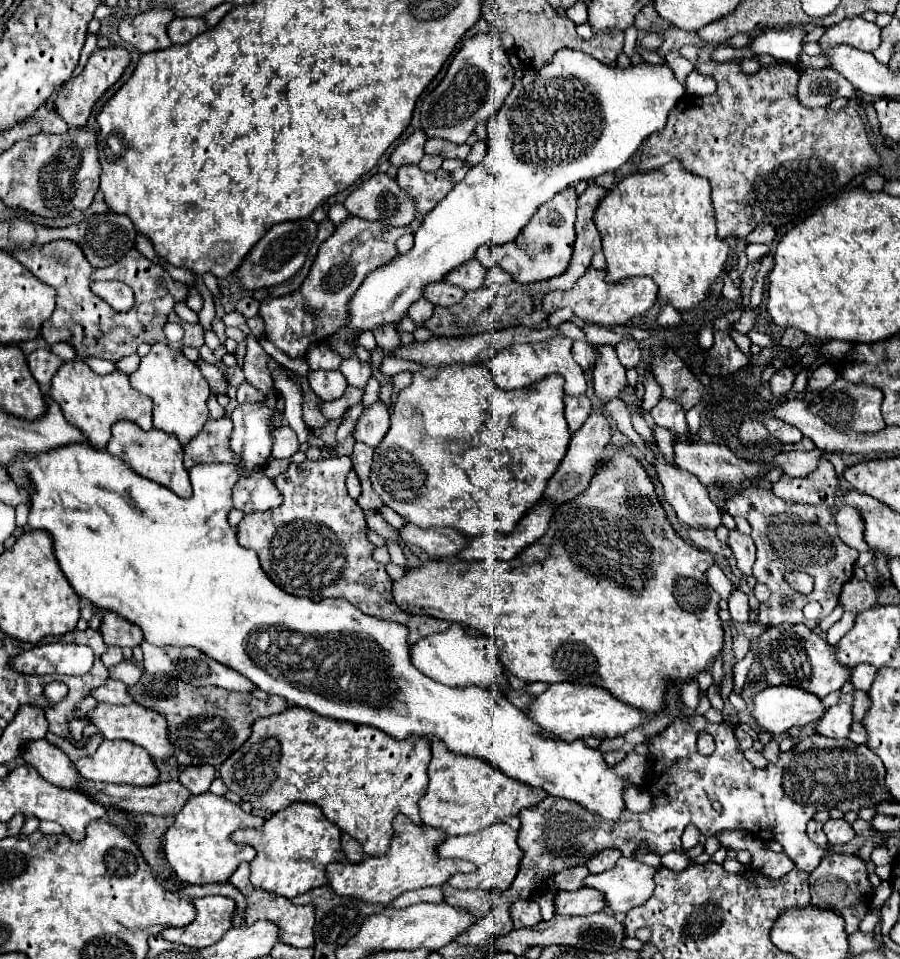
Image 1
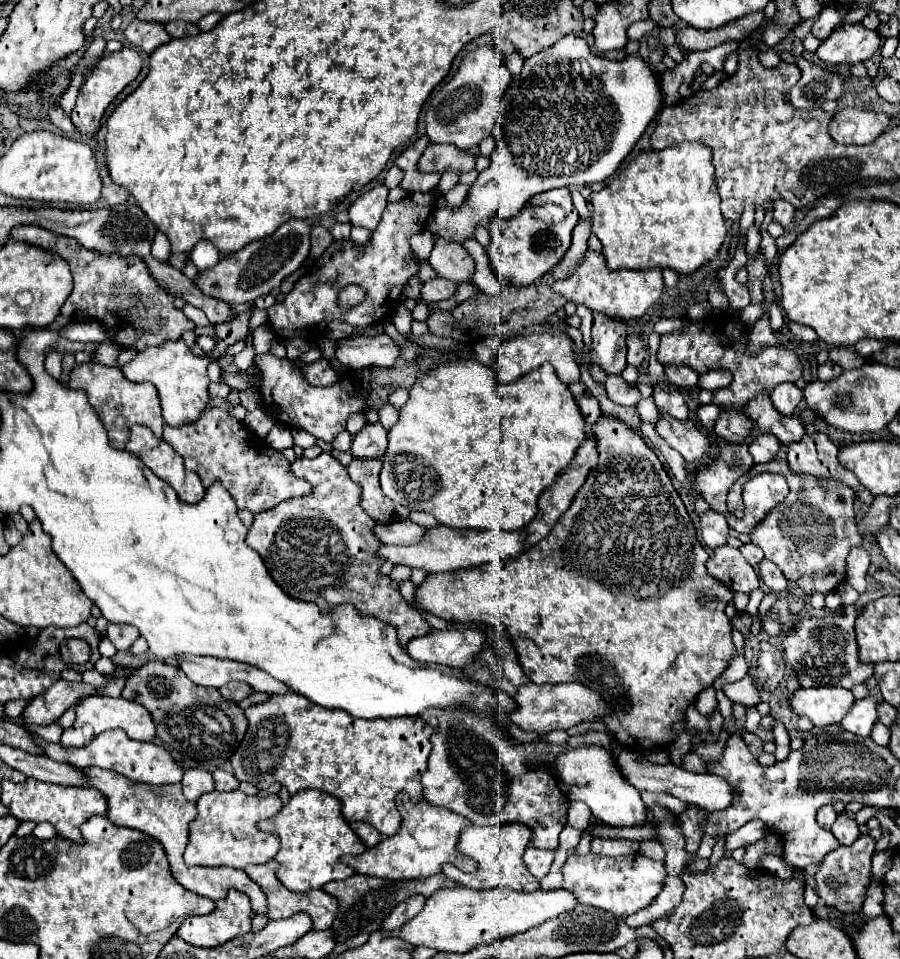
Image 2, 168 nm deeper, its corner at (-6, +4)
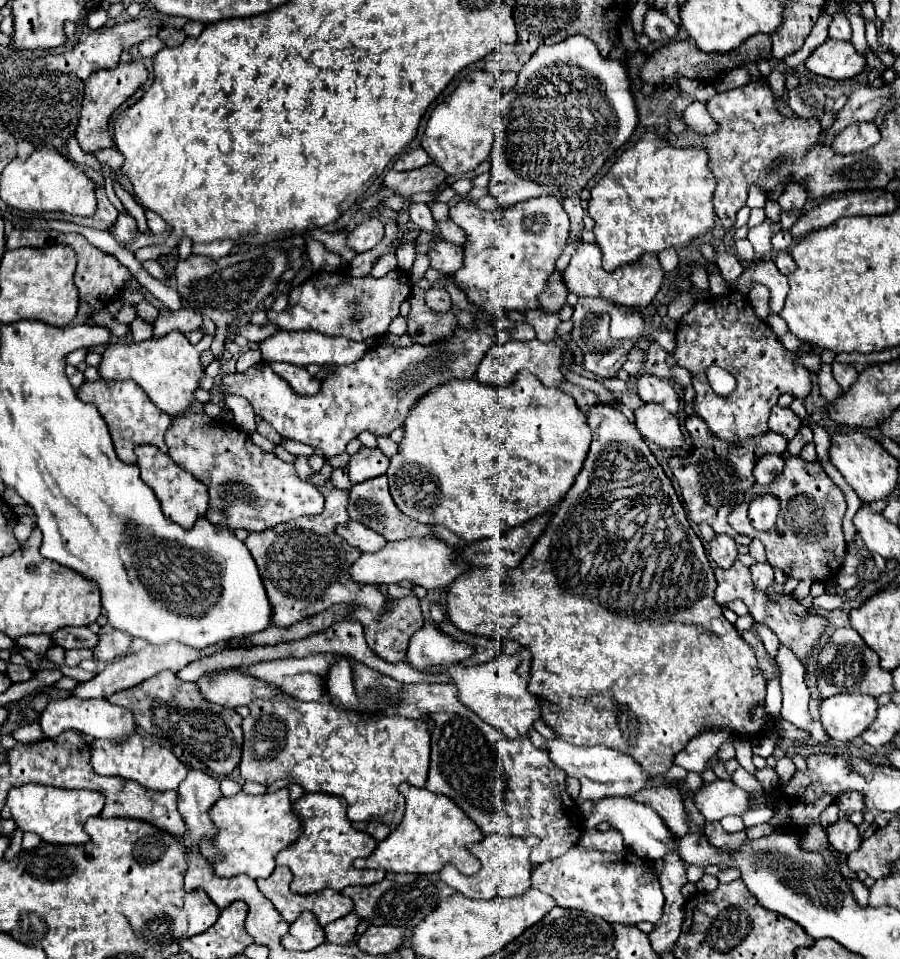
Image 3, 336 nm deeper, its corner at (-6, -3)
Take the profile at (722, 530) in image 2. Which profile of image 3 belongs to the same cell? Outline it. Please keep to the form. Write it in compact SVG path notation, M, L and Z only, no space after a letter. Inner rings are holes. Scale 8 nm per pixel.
M716 534L714 540L710 540L706 544L708 556L716 562L716 566L720 568L730 568L730 564L736 562L736 542L728 536L728 534Z

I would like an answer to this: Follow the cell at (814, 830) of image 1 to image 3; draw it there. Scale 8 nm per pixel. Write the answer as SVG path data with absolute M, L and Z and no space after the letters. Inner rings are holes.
M830 804L824 812L822 812L822 816L820 816L820 824L822 824L822 828L828 828L828 826L832 826L832 824L836 824L838 822L838 806L836 804Z

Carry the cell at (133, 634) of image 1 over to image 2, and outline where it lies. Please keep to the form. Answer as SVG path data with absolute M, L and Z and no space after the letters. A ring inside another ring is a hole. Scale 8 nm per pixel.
M108 625L106 637L112 641L112 645L118 651L128 651L132 643L140 637L140 633L132 625Z

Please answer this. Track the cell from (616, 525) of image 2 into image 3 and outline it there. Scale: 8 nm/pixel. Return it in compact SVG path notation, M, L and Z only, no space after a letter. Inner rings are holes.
M596 404L588 412L588 424L592 430L592 446L584 462L582 472L576 476L574 486L558 504L556 514L546 526L544 534L538 538L528 556L518 564L518 568L490 566L490 568L472 568L454 580L448 588L448 618L450 622L470 634L478 634L494 640L516 640L518 644L530 648L532 668L530 668L530 694L548 700L544 704L544 720L552 726L566 742L578 746L596 746L606 744L608 748L620 750L634 756L650 774L662 774L672 766L674 756L686 748L688 740L696 736L704 726L722 726L744 738L762 738L768 730L772 718L764 710L766 696L766 678L762 676L752 648L742 640L736 628L724 618L722 606L714 602L714 570L706 558L704 546L698 540L696 532L686 520L686 512L672 488L672 482L666 478L662 466L652 456L650 448L642 440L640 432L628 422L624 414L608 404Z

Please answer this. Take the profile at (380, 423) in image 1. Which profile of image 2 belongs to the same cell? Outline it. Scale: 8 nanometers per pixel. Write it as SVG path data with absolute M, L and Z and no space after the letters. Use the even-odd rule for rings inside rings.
M364 425L352 439L352 457L356 459L380 459L386 453L386 429L376 425Z

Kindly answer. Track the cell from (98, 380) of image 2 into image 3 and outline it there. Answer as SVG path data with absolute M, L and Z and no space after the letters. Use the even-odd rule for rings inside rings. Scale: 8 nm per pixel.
M96 380L96 382L84 382L78 388L78 398L84 402L92 402L98 412L102 414L102 418L106 420L110 434L112 434L112 442L114 442L114 450L118 454L118 458L126 464L134 464L136 456L134 456L134 446L138 444L154 444L158 446L162 452L166 452L166 444L164 444L164 432L170 426L170 416L166 416L162 410L158 410L152 400L148 400L146 392L134 384L134 382L114 382L114 380Z

